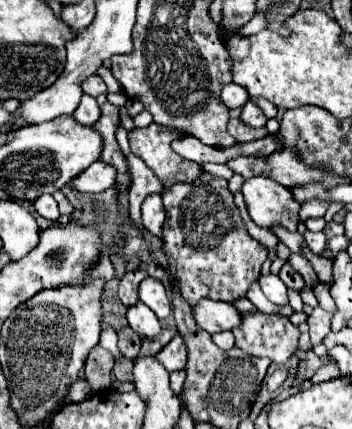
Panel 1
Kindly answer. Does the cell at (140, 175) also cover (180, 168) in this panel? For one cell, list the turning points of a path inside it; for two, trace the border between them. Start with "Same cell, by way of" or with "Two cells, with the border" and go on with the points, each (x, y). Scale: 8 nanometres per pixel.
Two cells, with the border (128, 133), (131, 151), (137, 157), (140, 157), (145, 162), (145, 165), (155, 173), (165, 189)

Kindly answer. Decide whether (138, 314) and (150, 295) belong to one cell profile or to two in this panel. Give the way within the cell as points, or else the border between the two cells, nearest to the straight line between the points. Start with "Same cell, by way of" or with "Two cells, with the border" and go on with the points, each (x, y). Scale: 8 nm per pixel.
Two cells, with the border (140, 300), (143, 303), (145, 303), (147, 307), (150, 307), (154, 311), (154, 316), (157, 316), (160, 319), (160, 321)

